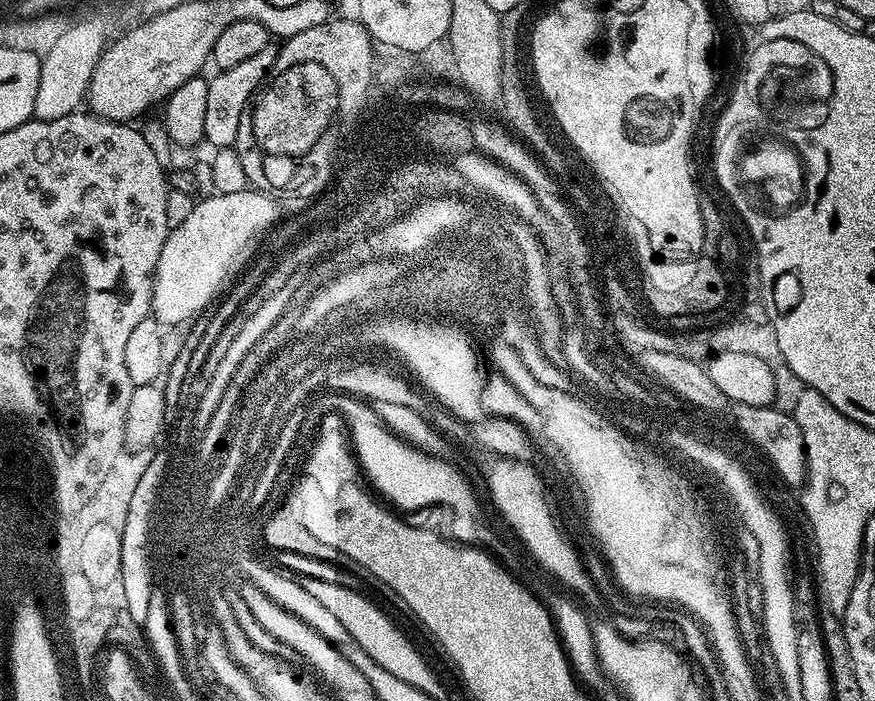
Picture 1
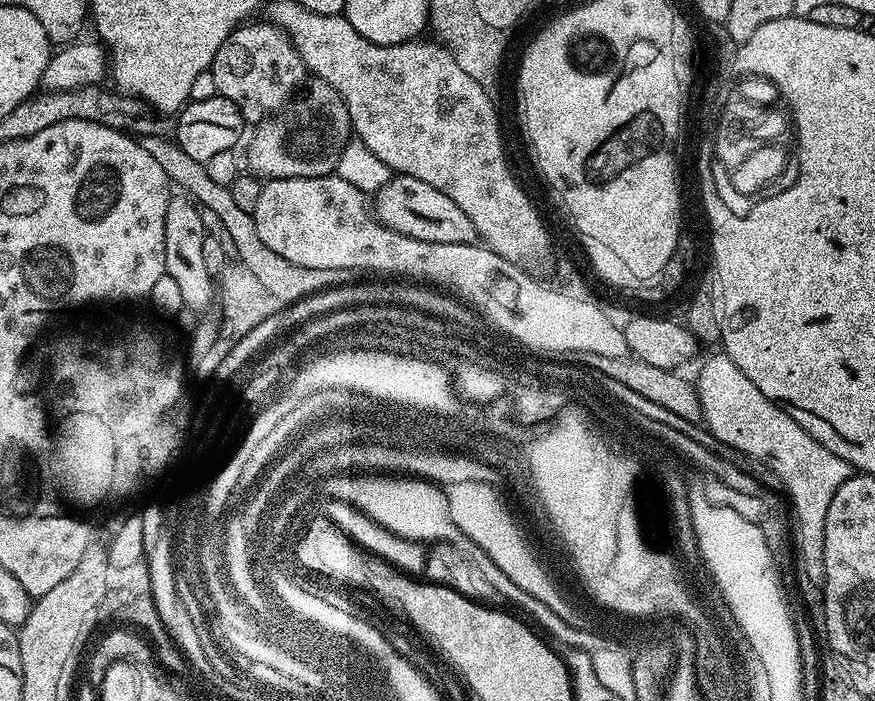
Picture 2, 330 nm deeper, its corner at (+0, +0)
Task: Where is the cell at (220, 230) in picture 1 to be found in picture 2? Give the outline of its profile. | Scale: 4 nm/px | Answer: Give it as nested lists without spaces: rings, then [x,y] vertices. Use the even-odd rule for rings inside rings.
[[[393,175],[375,193],[374,211],[376,217],[390,230],[406,234],[410,238],[418,238],[422,242],[474,244],[478,240],[474,222],[470,222],[465,209],[454,206],[454,202],[450,202],[450,198],[442,194],[442,190],[434,190],[430,182],[422,182],[413,176]]]

